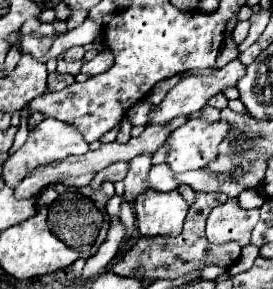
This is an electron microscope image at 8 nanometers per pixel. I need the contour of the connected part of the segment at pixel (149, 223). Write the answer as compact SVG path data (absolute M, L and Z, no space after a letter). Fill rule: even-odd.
M146 190L140 196L136 196L132 206L136 212L136 226L142 236L180 234L188 212L188 202L180 196L178 190Z

